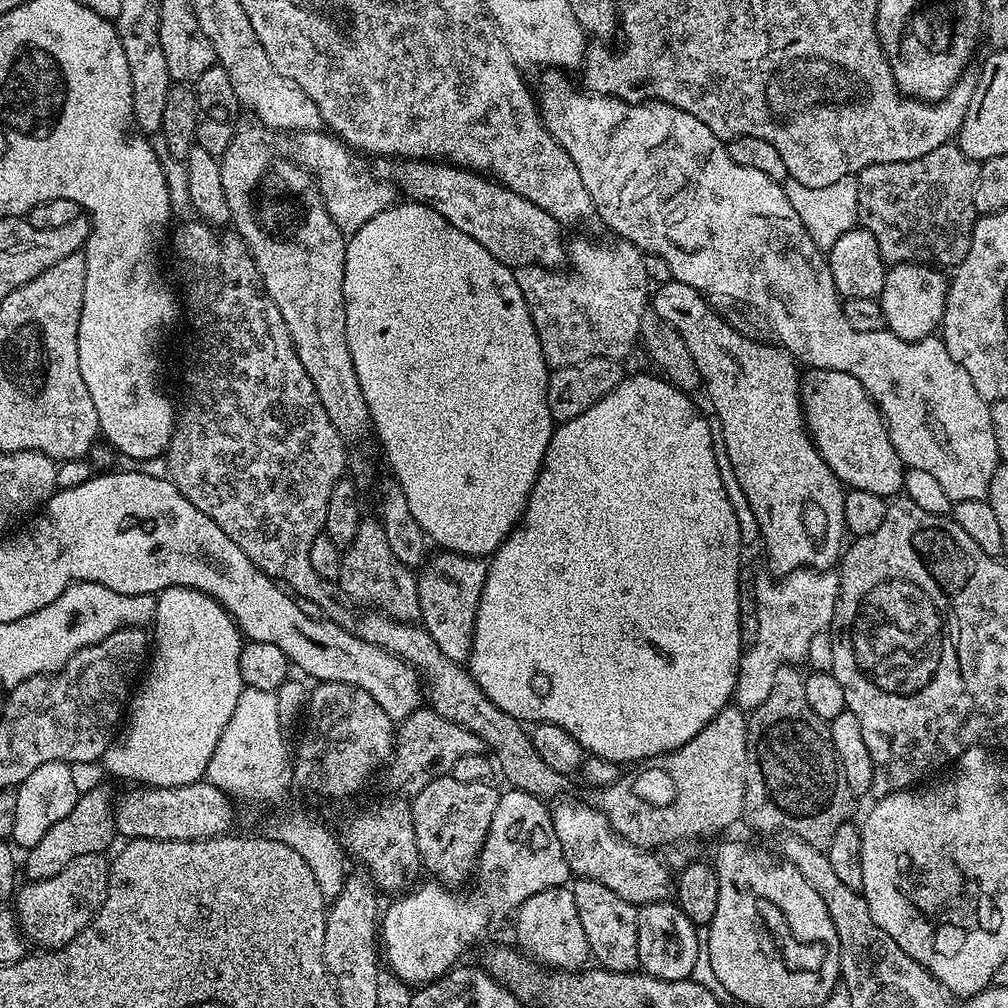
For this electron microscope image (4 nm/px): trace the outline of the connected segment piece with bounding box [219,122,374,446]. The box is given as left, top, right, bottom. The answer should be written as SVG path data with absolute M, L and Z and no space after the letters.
M259 122L239 125L236 137L219 157L222 189L232 215L231 227L243 238L260 271L264 289L278 306L290 330L290 338L296 347L314 390L326 408L330 422L338 430L345 445L364 444L374 436L370 410L366 398L362 398L362 386L358 386L358 374L354 374L354 362L350 358L350 346L346 342L346 310L344 309L344 249L346 237L334 226L326 206L322 202L320 188L305 168L293 162L287 155L276 156L272 149L269 129Z

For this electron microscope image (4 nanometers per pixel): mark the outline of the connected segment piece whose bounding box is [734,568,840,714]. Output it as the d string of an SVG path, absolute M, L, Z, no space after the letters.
M799 568L796 572L789 572L779 578L772 579L776 580L757 579L758 639L754 641L754 646L743 649L740 669L736 675L734 704L735 707L742 709L745 714L751 714L755 708L762 706L762 702L766 702L766 697L774 686L774 674L778 674L778 670L782 666L787 664L799 665L807 657L814 634L828 632L831 629L838 590L840 589L840 573L836 570Z

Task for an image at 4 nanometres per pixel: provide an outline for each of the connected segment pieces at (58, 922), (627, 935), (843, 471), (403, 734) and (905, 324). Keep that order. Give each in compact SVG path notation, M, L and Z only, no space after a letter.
M82 854L74 858L58 874L45 880L24 882L17 887L14 893L14 911L21 932L29 941L37 944L40 950L55 950L69 944L76 935L84 929L90 921L102 910L102 902L106 902L108 893L108 866L110 860L104 854Z
M576 878L571 881L570 887L574 894L574 906L578 909L578 922L582 922L582 930L586 930L591 959L606 970L637 971L640 968L637 905L626 902L626 898L618 898L618 894L602 886L602 882Z
M814 368L803 373L800 394L808 435L841 484L885 498L895 497L904 487L906 465L898 458L888 427L862 382L842 370Z
M421 706L417 712L410 714L410 718L399 721L395 729L392 756L386 765L388 788L392 791L389 793L411 798L422 790L422 786L430 786L430 782L439 776L449 775L458 758L484 751L484 743L478 734L442 718L442 714L433 712L431 707Z
M906 263L891 265L884 273L884 285L878 297L887 331L894 333L903 340L921 340L933 335L944 322L944 307L948 297L948 286L949 281L939 267Z

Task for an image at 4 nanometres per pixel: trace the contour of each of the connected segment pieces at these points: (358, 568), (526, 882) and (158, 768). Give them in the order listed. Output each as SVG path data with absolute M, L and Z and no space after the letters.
M361 519L358 532L343 549L342 570L338 588L353 600L356 606L368 610L383 612L385 616L401 622L416 622L420 619L418 606L417 573L406 567L398 558L394 558L394 550L390 550L390 542L386 538L386 530L382 530L379 519Z
M515 790L505 791L494 810L484 849L480 851L474 868L474 879L467 890L453 890L435 878L428 878L425 879L425 884L417 883L407 892L397 895L393 899L396 901L389 908L387 905L383 909L378 925L383 963L393 977L403 980L409 986L423 986L431 980L437 980L439 976L445 976L451 968L457 967L461 959L459 956L467 950L468 944L486 939L488 931L498 927L507 916L509 919L522 906L522 902L530 898L530 894L538 894L538 890L563 888L569 880L570 873L564 861L562 846L558 842L558 834L554 834L549 805L539 796Z
M167 588L165 592L161 592L156 596L156 619L154 621L154 629L155 628L156 636L154 632L154 647L151 649L150 659L147 661L146 671L142 676L142 683L135 689L134 695L127 705L126 719L123 721L116 739L113 740L109 748L105 750L102 757L102 764L107 771L109 768L118 779L132 780L128 782L135 782L140 786L147 786L150 788L186 786L187 784L193 784L196 780L205 779L208 771L208 763L214 754L214 746L218 746L218 740L222 736L222 730L226 728L226 724L229 722L234 708L236 708L238 698L244 687L240 666L244 638L236 623L233 622L232 615L230 615L217 600L193 588Z

